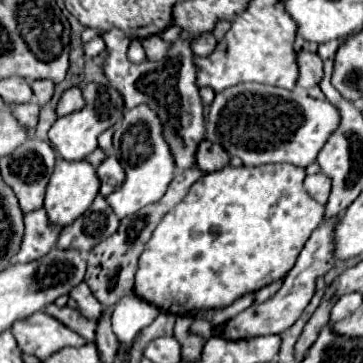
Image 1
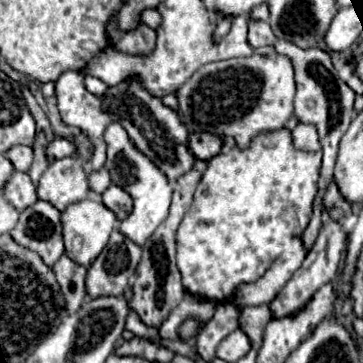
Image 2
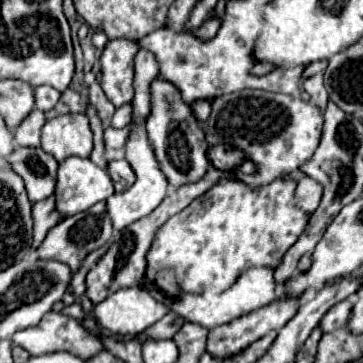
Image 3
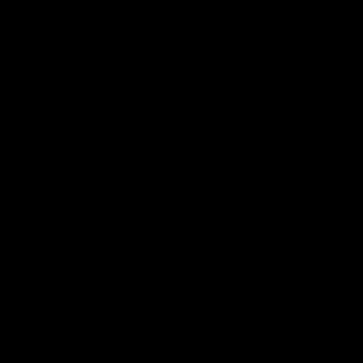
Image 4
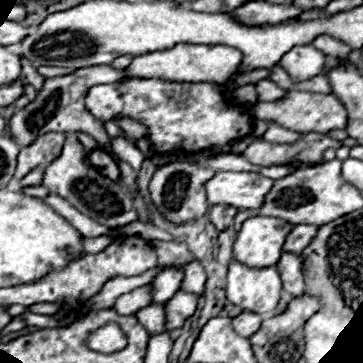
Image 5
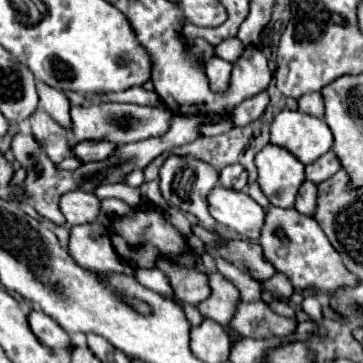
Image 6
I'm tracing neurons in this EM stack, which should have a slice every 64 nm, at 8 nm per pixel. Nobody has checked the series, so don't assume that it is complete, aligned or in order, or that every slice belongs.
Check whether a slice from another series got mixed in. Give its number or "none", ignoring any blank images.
none

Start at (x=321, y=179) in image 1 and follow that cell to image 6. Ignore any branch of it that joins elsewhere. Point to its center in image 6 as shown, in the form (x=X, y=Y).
(x=78, y=208)

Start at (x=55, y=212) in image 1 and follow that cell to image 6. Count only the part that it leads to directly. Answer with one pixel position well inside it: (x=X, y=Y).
(x=279, y=173)

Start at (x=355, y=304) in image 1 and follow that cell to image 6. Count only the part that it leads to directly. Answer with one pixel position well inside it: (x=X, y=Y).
(x=43, y=328)

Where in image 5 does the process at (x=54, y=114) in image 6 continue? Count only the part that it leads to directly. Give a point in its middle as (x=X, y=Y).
(x=35, y=176)

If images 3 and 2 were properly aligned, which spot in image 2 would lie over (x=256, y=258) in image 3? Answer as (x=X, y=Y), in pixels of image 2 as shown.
(x=280, y=222)

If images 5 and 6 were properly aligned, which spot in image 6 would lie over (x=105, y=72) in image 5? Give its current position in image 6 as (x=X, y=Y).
(x=55, y=228)

